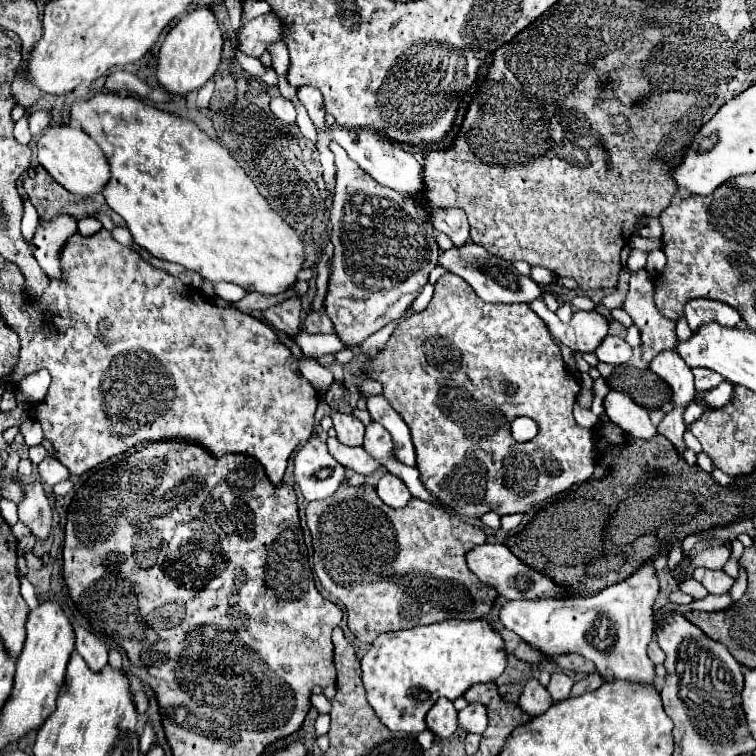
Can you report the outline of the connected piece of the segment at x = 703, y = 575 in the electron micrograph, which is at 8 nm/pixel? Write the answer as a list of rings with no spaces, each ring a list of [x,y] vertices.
[[[696,568],[692,574],[700,584],[704,584],[704,588],[710,594],[726,594],[730,590],[730,586],[734,584],[734,580],[730,576],[726,576],[722,570],[706,570],[706,568]]]

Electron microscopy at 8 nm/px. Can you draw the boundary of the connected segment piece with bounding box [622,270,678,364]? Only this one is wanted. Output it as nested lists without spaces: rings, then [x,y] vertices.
[[[646,270],[632,272],[630,276],[630,290],[626,294],[626,300],[622,308],[630,314],[634,324],[640,330],[642,336],[642,362],[650,364],[658,352],[664,350],[676,350],[678,336],[676,336],[676,324],[668,318],[660,316],[660,312],[654,306],[654,284]]]

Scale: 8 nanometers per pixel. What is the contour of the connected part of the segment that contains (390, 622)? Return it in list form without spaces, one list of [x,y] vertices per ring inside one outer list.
[[[342,484],[330,498],[310,502],[306,506],[306,520],[312,532],[314,572],[324,590],[346,608],[348,628],[364,644],[372,644],[378,634],[390,630],[406,630],[446,618],[484,618],[498,596],[498,592],[482,584],[466,564],[466,552],[486,544],[484,530],[444,508],[434,508],[432,504],[412,498],[406,508],[394,510],[378,500],[374,486]]]

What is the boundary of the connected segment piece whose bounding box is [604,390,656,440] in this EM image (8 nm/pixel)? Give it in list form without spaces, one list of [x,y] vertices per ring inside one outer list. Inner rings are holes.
[[[612,390],[604,398],[604,408],[608,418],[620,426],[626,434],[642,440],[650,440],[656,434],[656,428],[652,426],[648,418],[648,410],[638,406],[630,396],[626,396],[620,390]]]

